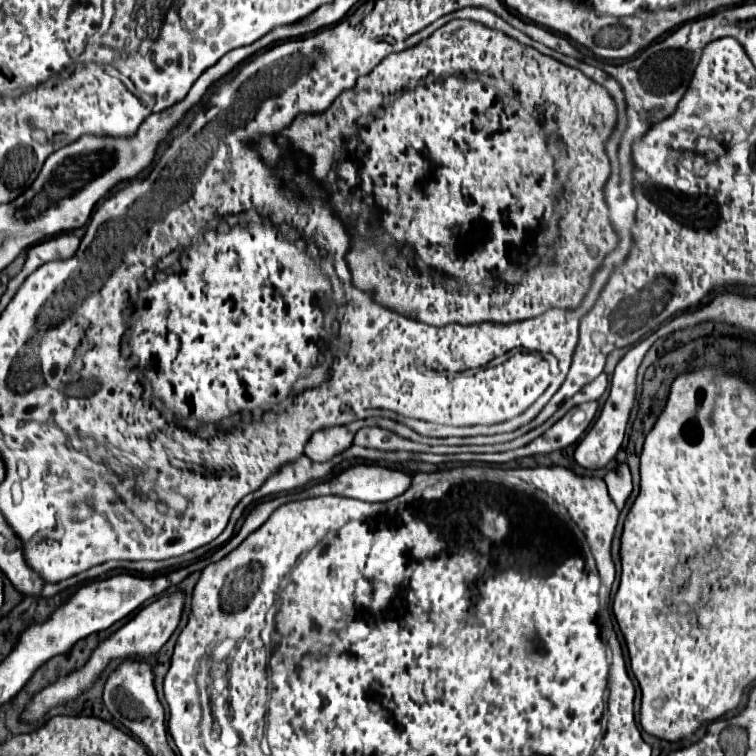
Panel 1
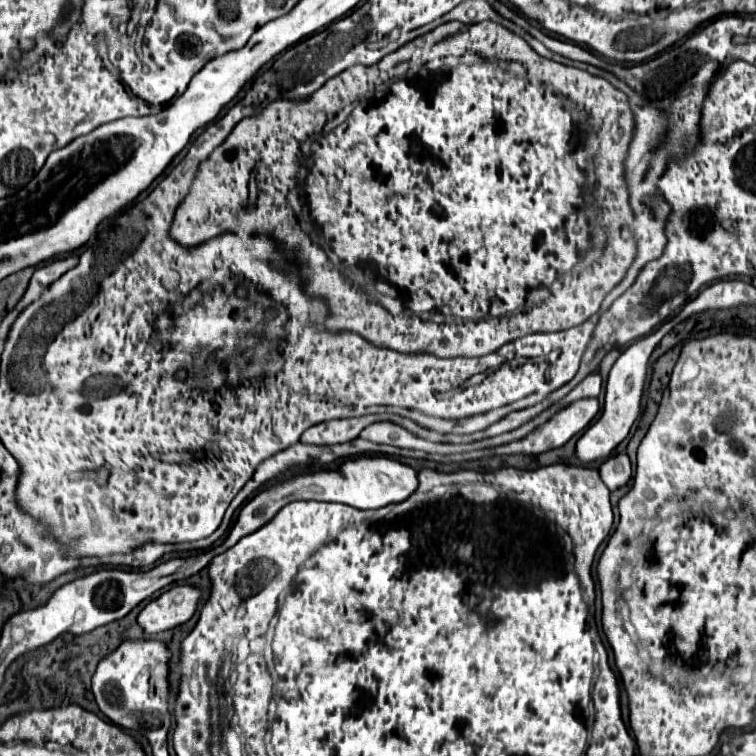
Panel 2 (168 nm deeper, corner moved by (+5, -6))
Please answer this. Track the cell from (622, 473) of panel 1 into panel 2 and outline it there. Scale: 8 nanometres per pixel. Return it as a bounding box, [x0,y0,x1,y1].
[599,454,631,490]

